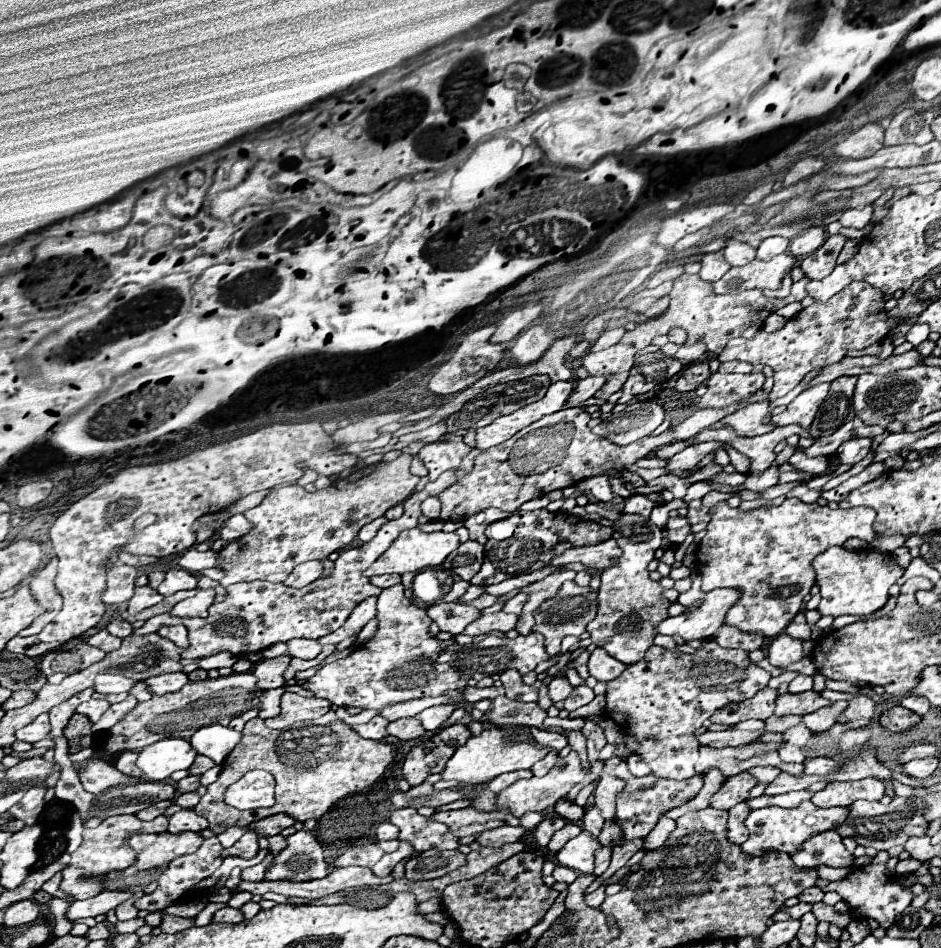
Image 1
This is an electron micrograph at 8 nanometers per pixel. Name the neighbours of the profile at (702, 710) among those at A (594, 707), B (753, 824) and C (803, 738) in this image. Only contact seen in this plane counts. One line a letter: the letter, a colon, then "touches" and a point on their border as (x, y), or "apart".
A: touches (605, 704)
B: apart
C: apart

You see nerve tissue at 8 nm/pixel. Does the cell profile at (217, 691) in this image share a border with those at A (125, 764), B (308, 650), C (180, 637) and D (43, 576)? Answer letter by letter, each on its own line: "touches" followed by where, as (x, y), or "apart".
A: touches (126, 750)
B: apart
C: apart
D: apart

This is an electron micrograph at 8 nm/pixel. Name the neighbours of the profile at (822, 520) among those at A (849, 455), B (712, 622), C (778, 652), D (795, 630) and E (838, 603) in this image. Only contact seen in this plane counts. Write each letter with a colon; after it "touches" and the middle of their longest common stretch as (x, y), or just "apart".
A: apart
B: touches (733, 603)
C: touches (776, 636)
D: touches (792, 619)
E: touches (816, 556)

